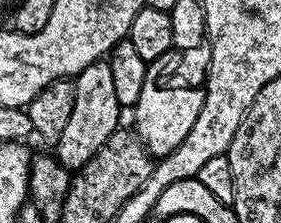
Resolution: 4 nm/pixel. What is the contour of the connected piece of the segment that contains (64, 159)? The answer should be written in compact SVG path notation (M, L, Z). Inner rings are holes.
M108 61L87 65L75 77L73 83L75 89L75 110L67 120L67 126L63 128L63 137L55 145L55 157L63 166L70 169L80 169L103 149L103 141L111 137L111 133L118 130L117 123L123 115L123 108L119 101L115 101L115 84L111 77L111 65Z

